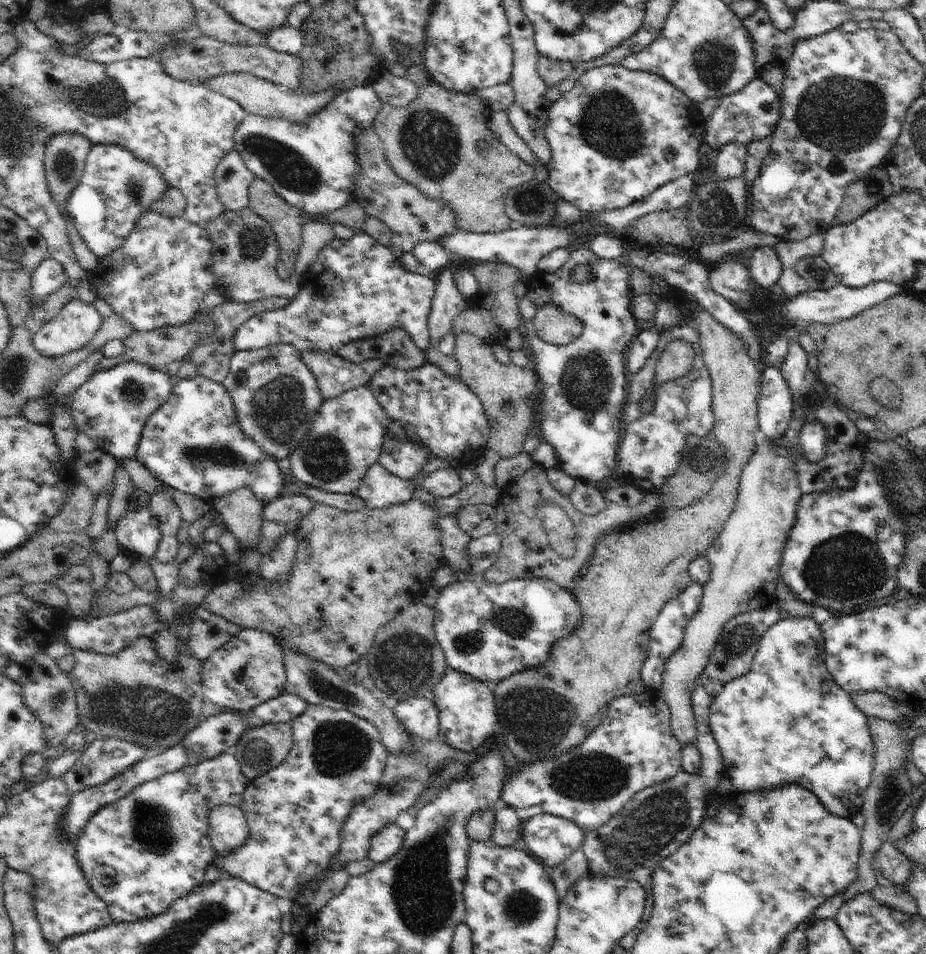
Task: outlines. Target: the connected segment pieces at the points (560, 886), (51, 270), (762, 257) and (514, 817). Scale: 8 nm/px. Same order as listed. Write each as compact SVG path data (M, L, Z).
M582 848L574 850L564 862L555 866L552 870L552 884L558 892L558 900L561 900L562 894L570 890L574 882L578 882L586 872L589 872L587 856Z
M50 258L44 260L31 276L32 305L42 304L50 294L62 288L68 281L68 274L64 272L60 262Z
M758 246L753 252L749 268L751 278L760 288L770 288L778 282L783 271L782 262L774 246Z
M502 805L496 808L495 822L489 844L512 847L521 838L523 822L520 822L516 810Z

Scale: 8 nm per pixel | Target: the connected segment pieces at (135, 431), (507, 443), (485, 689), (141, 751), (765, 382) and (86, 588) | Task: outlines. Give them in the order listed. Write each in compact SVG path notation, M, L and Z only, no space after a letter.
M134 361L123 362L108 370L93 372L84 384L72 392L70 414L78 430L88 434L100 449L113 456L115 462L136 459L136 450L144 425L148 418L168 400L172 387L170 376L167 372L163 372L163 369L155 369Z
M461 332L456 336L453 356L460 366L459 376L478 396L490 424L492 436L489 450L498 453L501 459L516 458L524 453L523 444L535 429L539 417L534 407L527 407L528 398L536 394L540 387L539 378L532 369L520 368L516 364L501 364L492 354L492 344L480 340L473 334Z
M448 669L432 693L438 709L439 735L443 737L444 742L455 749L469 753L483 748L492 739L494 726L498 722L493 687L468 674Z
M96 738L89 744L89 747L74 763L72 769L66 771L61 777L66 784L66 788L76 794L88 788L106 784L108 780L120 776L130 766L142 761L144 756L148 756L146 748L132 744L128 740L118 740L118 738Z
M760 366L762 384L758 396L758 424L765 440L776 442L785 434L794 408L794 398L788 382L776 367Z
M88 561L68 568L68 572L56 578L52 584L66 594L73 615L88 618L88 610L92 604L95 592L92 589L92 570Z

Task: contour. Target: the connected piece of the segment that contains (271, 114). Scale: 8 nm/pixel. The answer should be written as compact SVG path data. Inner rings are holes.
M224 72L220 76L216 76L216 78L210 78L210 80L204 80L204 82L196 80L192 84L204 84L212 92L222 94L228 100L235 100L242 106L242 110L247 115L260 115L266 118L288 118L288 120L292 120L296 124L306 122L310 116L314 116L318 110L322 110L326 104L330 104L332 98L337 94L334 88L320 92L320 94L308 96L292 94L292 91L286 88L281 88L279 85L272 84L262 80L262 78L244 72Z

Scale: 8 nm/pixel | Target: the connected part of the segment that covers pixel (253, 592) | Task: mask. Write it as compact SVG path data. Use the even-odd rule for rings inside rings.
M414 499L388 508L365 505L352 512L317 503L294 531L296 556L286 582L270 582L259 575L252 586L247 586L229 576L206 595L204 608L240 626L240 630L258 629L273 634L288 642L292 650L312 656L332 670L346 668L365 656L381 626L390 622L400 610L420 600L434 571L447 562L440 544L442 532L436 528L440 518L434 506Z

